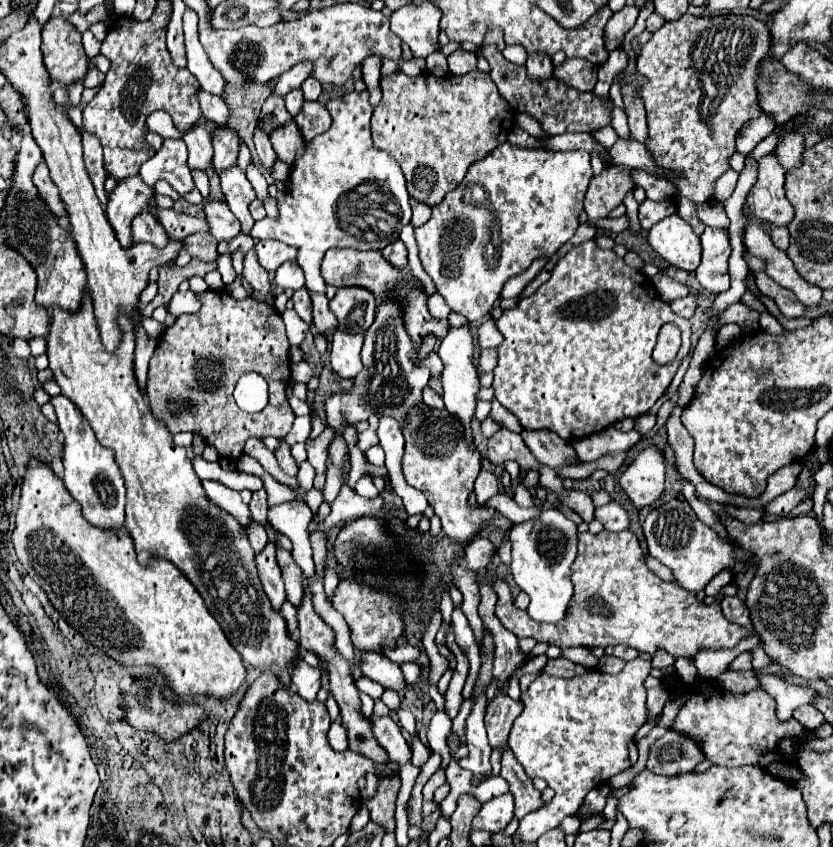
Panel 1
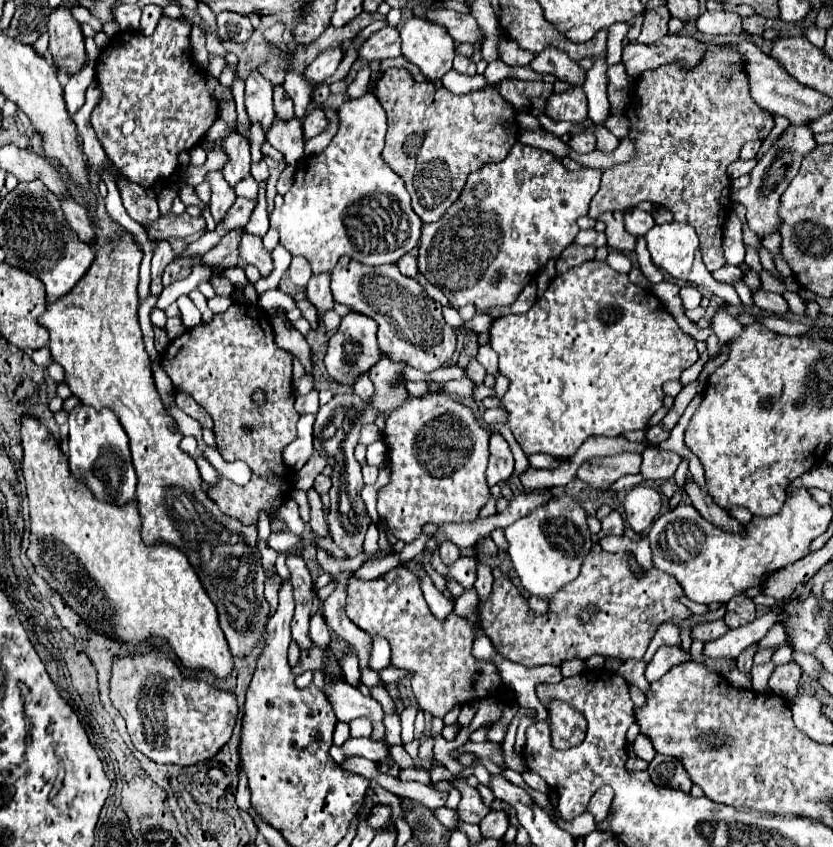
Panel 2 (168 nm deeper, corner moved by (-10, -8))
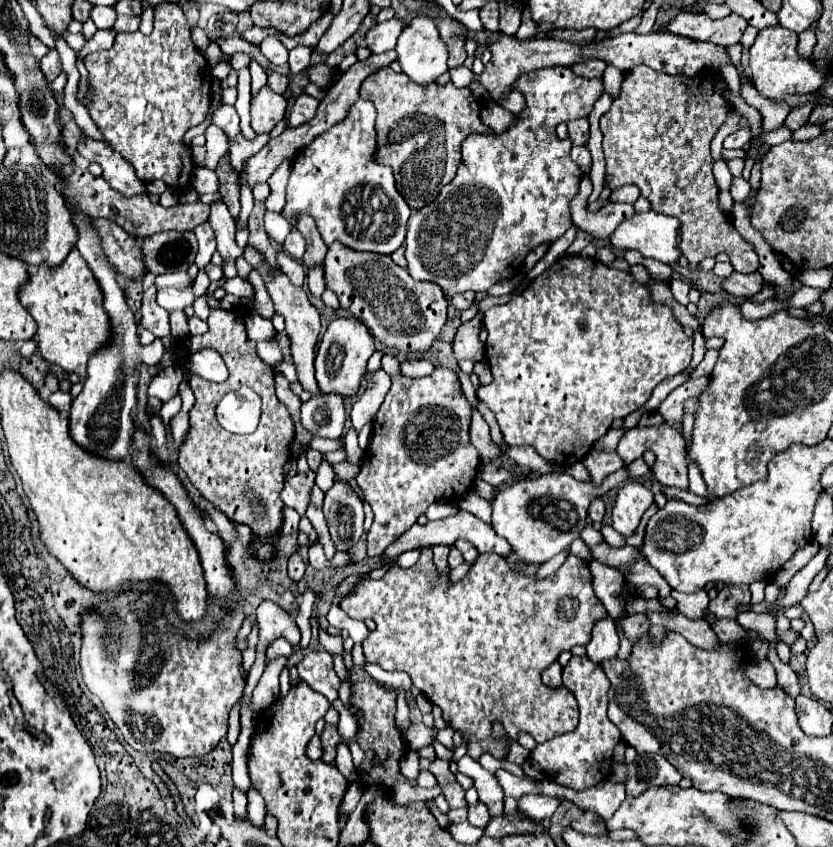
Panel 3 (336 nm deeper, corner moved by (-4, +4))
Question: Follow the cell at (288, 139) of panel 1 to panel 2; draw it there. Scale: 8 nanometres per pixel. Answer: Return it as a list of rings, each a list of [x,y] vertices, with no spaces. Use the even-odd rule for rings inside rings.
[[[274,119],[270,131],[266,133],[266,141],[286,157],[286,165],[298,165],[304,157],[304,131],[298,119]]]

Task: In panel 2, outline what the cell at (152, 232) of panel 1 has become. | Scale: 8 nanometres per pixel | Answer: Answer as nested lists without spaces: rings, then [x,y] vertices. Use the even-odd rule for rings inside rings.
[[[120,177],[120,181],[118,181],[118,189],[122,195],[124,207],[134,221],[146,225],[146,223],[154,223],[154,219],[158,219],[160,211],[158,211],[158,203],[154,201],[156,193],[152,189],[144,189],[136,183],[130,183],[124,177]]]

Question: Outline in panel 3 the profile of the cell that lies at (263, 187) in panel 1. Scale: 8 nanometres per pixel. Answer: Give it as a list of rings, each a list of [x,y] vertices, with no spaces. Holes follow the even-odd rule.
[[[250,59],[248,67],[251,75],[251,95],[254,96],[267,83],[265,70],[254,59]]]

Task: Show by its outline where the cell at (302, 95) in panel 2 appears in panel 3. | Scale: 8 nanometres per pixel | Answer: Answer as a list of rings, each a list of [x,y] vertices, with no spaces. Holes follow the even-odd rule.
[[[266,37],[260,43],[260,53],[276,65],[288,65],[288,49],[276,37]]]

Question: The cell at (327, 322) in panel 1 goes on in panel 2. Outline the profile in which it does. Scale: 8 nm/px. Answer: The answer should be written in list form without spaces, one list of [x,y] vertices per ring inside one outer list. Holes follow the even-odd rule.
[[[330,273],[312,275],[308,289],[306,289],[306,295],[316,305],[316,309],[320,313],[330,311],[334,307],[334,299],[332,299],[332,291],[330,291]]]

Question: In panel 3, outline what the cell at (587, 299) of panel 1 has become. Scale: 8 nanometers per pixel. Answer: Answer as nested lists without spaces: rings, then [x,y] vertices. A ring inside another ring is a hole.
[[[580,255],[558,259],[510,303],[488,309],[482,323],[488,331],[486,359],[494,381],[478,389],[478,399],[496,415],[508,445],[532,445],[538,455],[560,467],[582,461],[596,439],[606,435],[612,419],[640,409],[662,379],[682,373],[692,359],[692,339],[684,335],[668,305],[652,301],[648,285]]]

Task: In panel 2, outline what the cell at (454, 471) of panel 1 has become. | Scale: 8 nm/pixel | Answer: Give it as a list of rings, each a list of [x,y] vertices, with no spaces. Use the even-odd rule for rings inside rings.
[[[428,393],[424,397],[412,397],[402,407],[390,413],[386,419],[384,441],[392,459],[392,481],[378,493],[378,515],[396,539],[412,543],[420,537],[424,523],[464,523],[476,521],[480,509],[490,499],[486,483],[486,451],[488,431],[480,427],[470,407],[450,399],[446,393]]]

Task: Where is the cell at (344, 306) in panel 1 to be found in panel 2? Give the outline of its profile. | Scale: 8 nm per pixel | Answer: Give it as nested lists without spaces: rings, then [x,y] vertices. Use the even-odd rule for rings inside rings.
[[[350,311],[342,317],[338,331],[328,341],[328,353],[324,357],[326,371],[332,379],[344,385],[352,385],[358,375],[366,373],[378,361],[380,347],[376,341],[376,327],[378,323],[374,323],[374,319],[366,319],[366,315],[358,315],[356,311]]]

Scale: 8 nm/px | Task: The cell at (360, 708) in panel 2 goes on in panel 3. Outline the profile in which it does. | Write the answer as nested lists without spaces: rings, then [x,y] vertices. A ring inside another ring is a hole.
[[[324,649],[310,651],[304,659],[296,665],[300,679],[314,691],[322,693],[326,699],[334,701],[338,697],[340,679],[332,669],[332,655]]]

